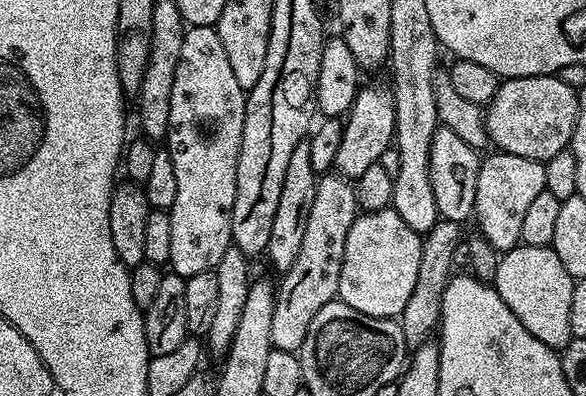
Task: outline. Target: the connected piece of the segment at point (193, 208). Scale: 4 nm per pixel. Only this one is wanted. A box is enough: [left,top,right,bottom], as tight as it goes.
[166,27,246,276]

